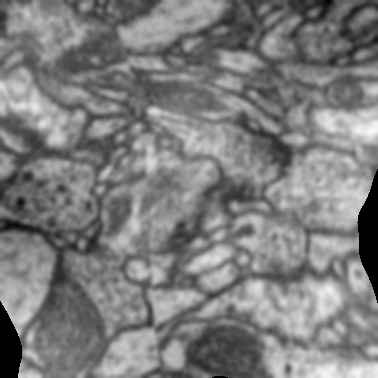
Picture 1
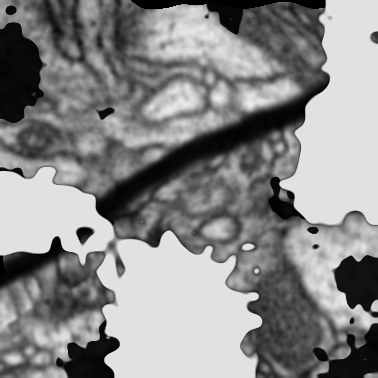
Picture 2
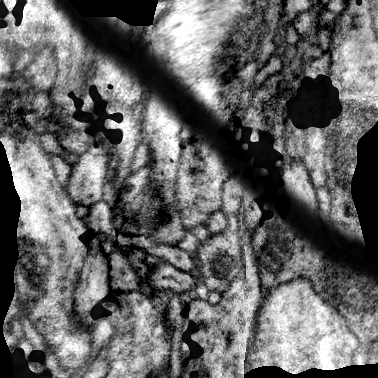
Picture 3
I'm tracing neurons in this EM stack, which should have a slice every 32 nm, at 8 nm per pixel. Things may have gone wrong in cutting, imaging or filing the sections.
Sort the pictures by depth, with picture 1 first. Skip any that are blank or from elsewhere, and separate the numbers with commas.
1, 2, 3

